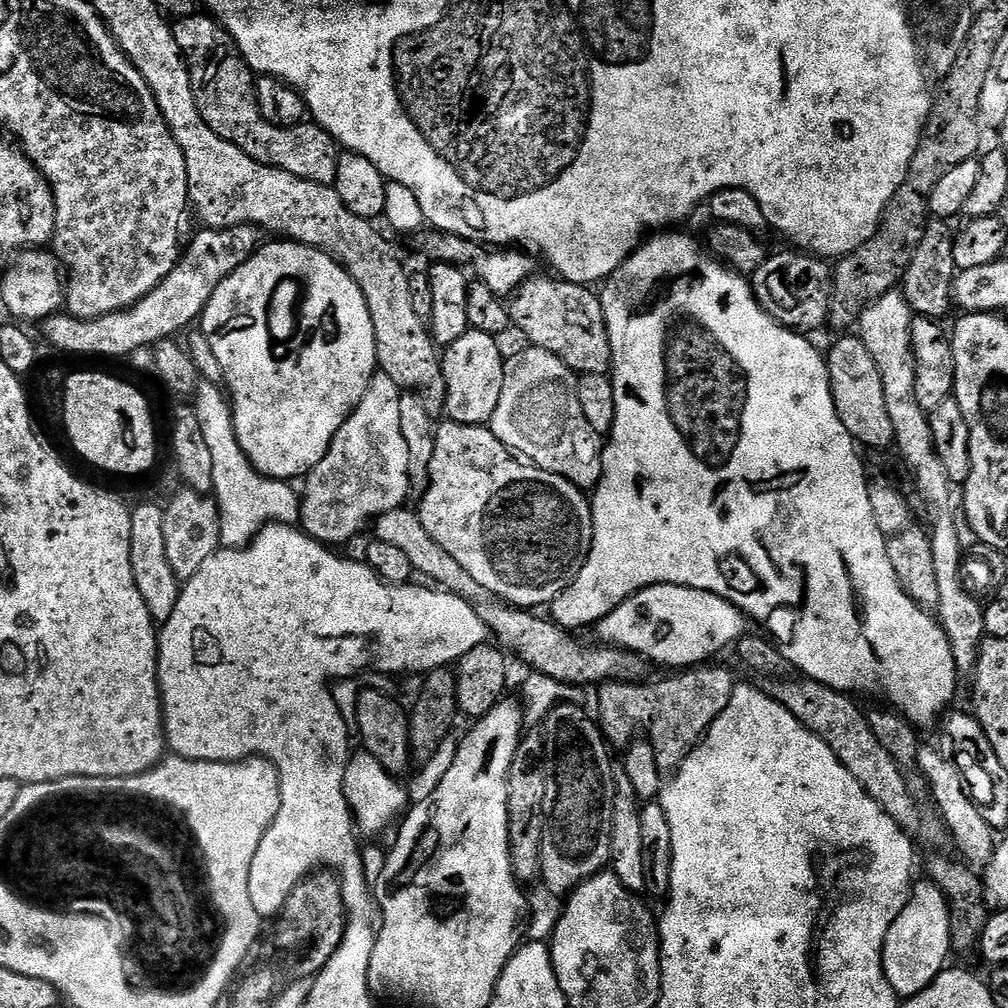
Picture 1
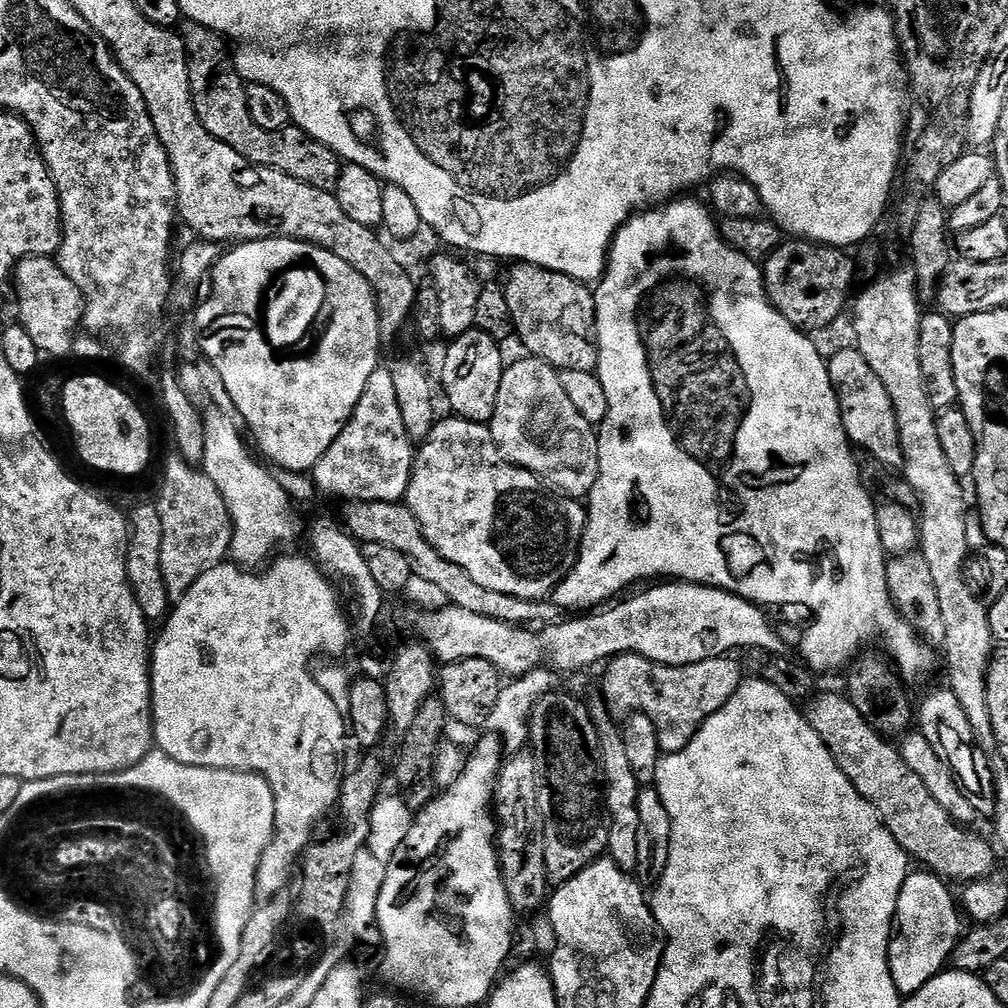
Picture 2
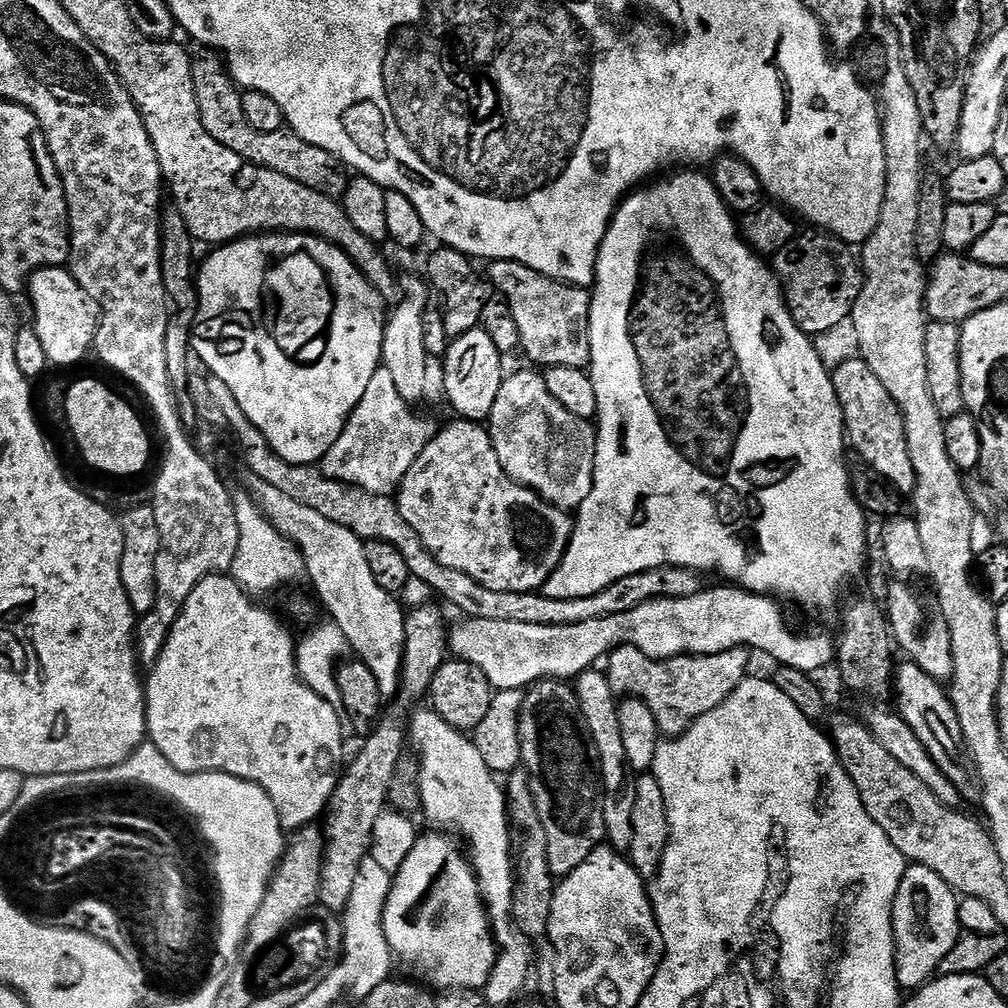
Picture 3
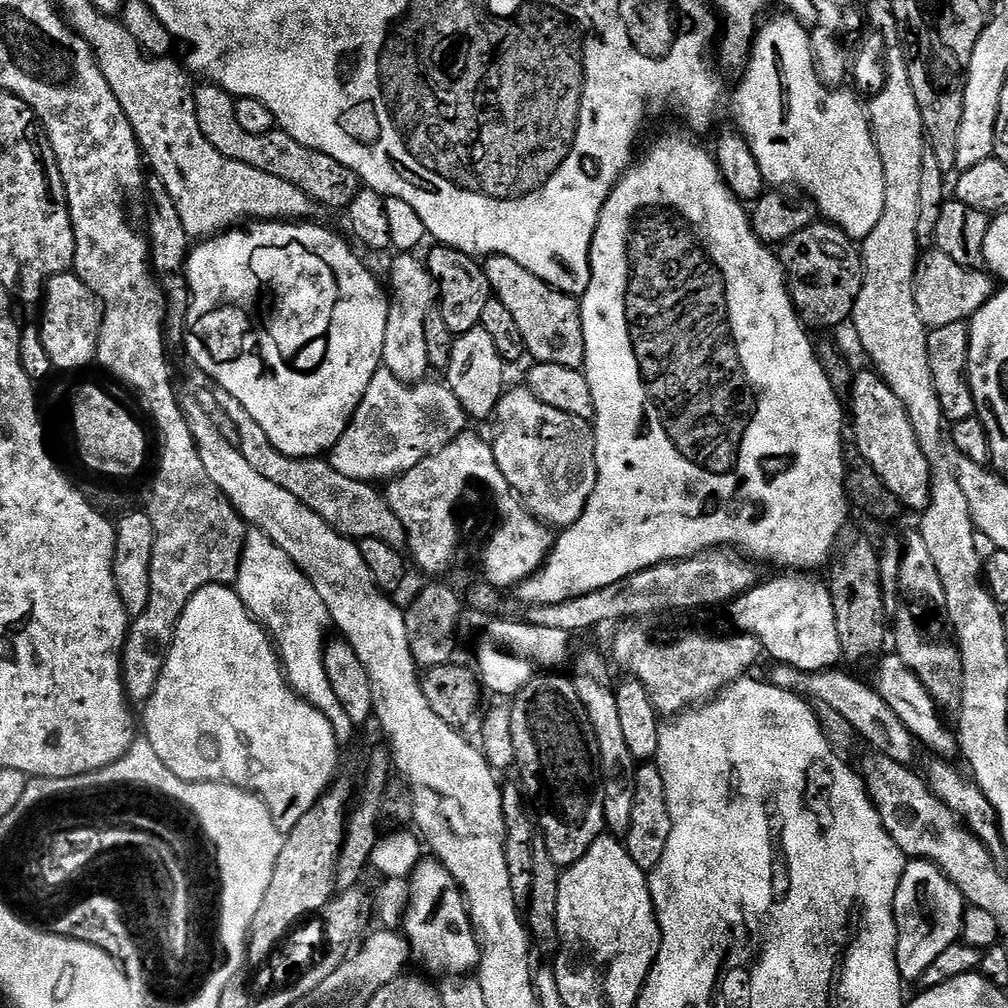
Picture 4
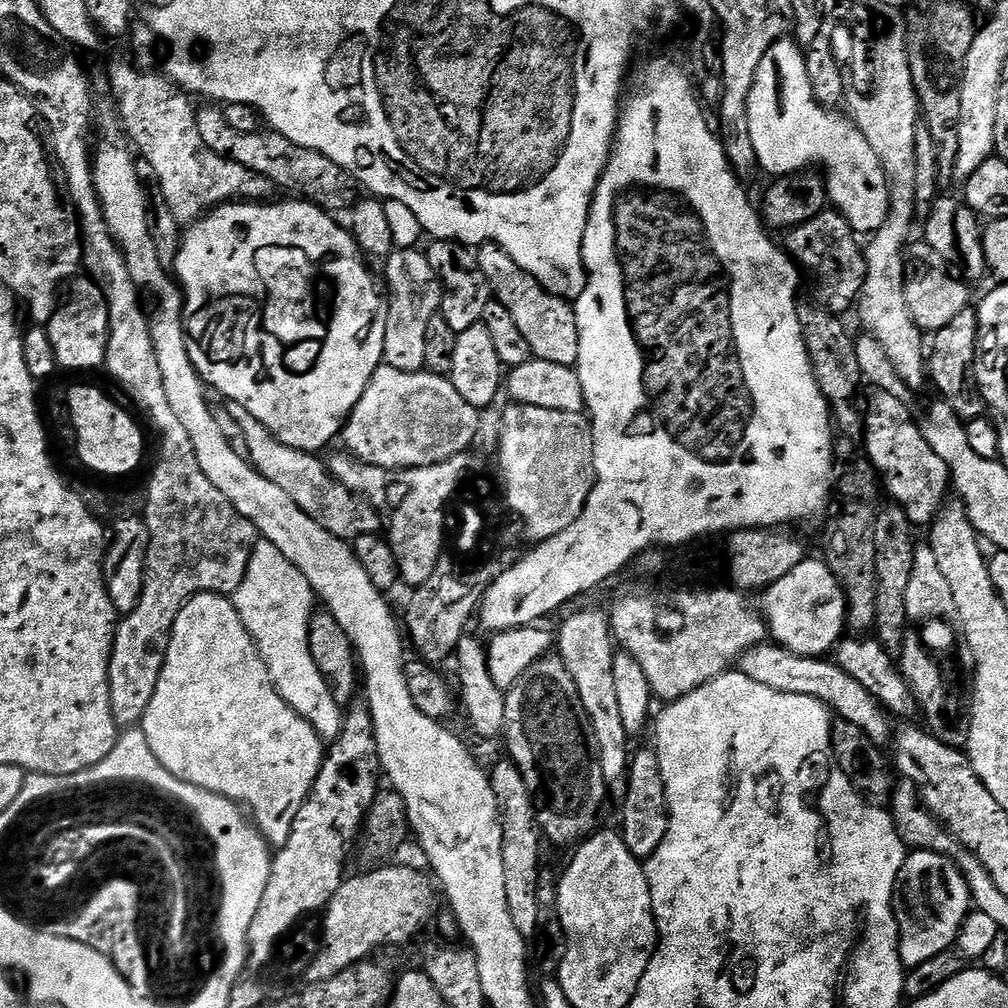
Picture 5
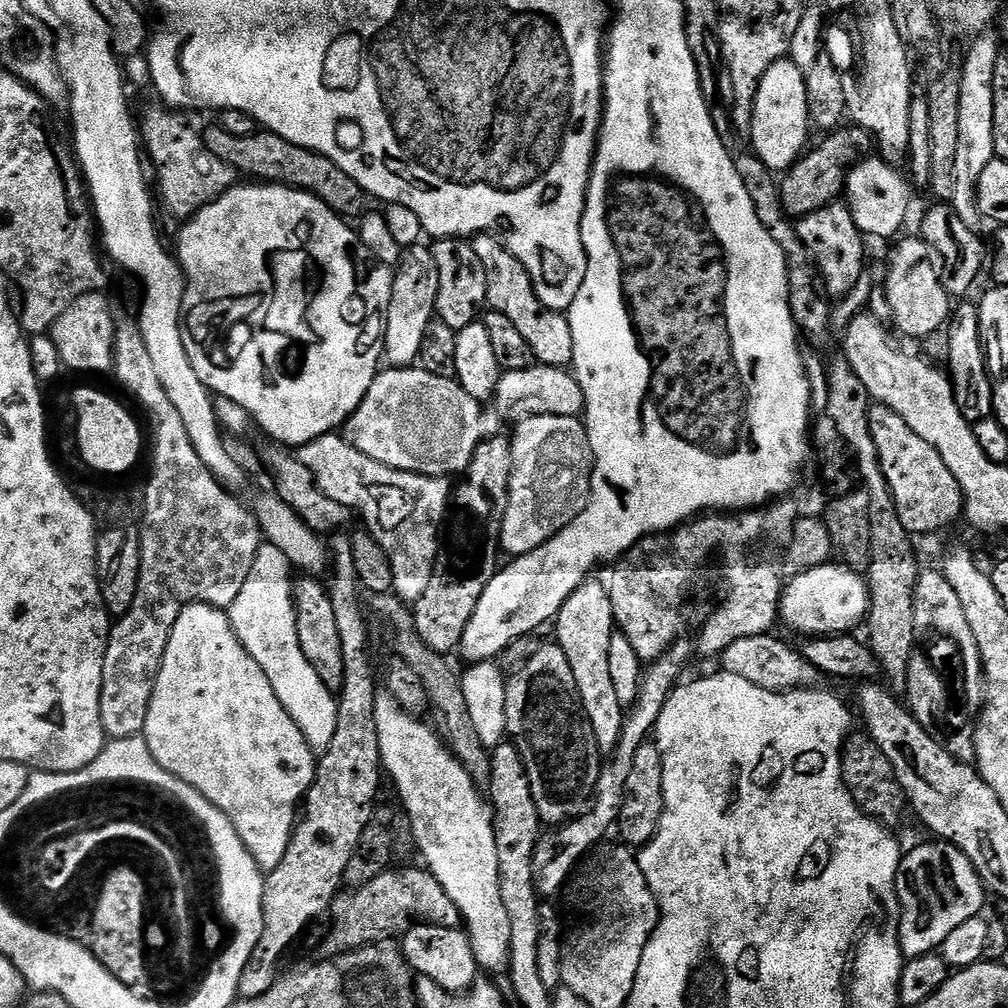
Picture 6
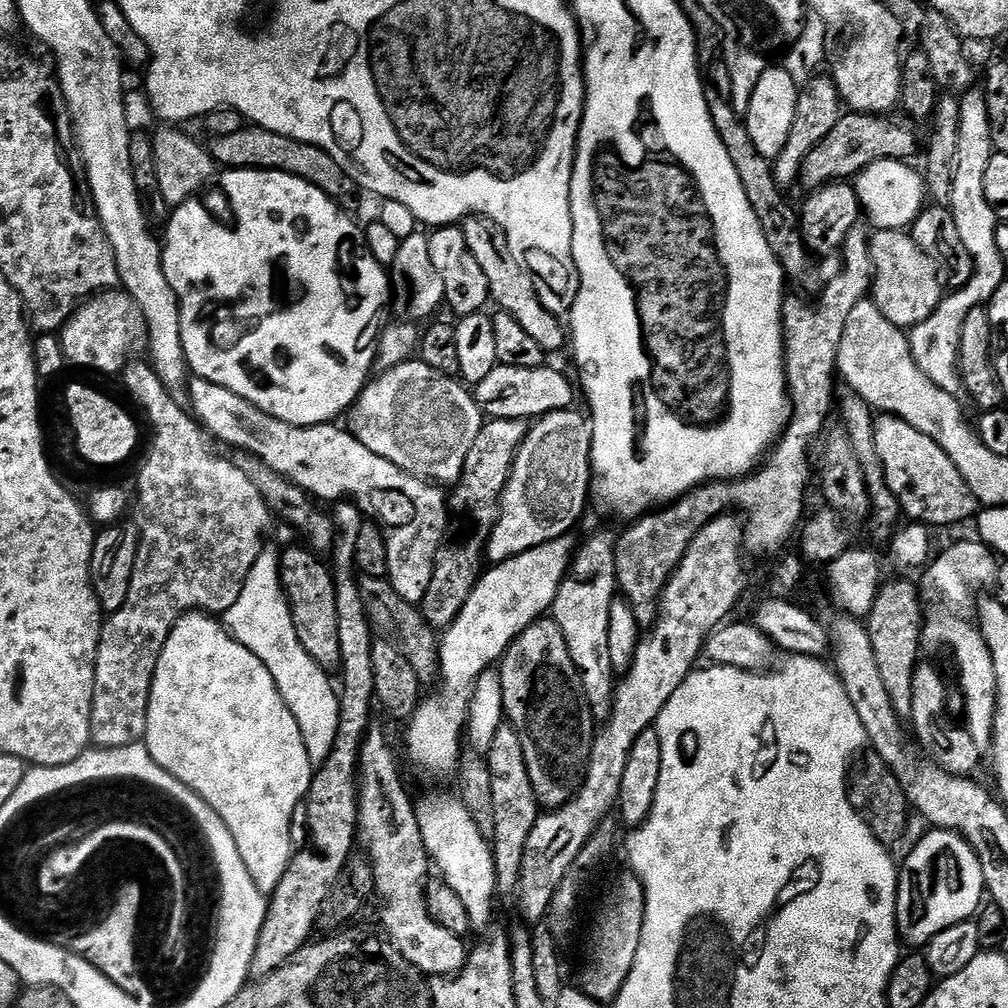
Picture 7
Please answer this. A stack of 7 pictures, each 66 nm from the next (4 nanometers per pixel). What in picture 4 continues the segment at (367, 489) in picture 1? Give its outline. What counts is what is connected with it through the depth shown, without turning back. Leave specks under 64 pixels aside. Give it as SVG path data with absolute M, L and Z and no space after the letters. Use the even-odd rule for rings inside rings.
M383 366L370 378L366 394L348 428L330 453L332 468L346 478L367 482L391 481L409 472L440 448L448 445L456 436L464 436L464 427L470 418L448 389L447 383L403 384Z

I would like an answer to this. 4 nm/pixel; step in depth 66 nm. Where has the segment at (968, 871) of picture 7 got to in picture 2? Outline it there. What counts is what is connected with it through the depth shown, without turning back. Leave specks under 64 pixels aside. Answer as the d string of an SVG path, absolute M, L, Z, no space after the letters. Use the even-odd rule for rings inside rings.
M927 870L916 871L908 875L900 891L892 944L888 948L890 974L894 978L894 986L904 998L922 990L926 982L945 971L952 952L956 949L956 941L962 936L961 913L958 911L957 901L955 904L948 893L949 885Z

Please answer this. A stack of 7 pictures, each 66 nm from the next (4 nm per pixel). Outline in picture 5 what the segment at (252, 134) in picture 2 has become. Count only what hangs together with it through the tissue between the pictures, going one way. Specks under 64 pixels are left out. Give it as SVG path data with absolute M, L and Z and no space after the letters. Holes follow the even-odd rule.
M201 107L197 111L198 134L202 134L202 142L210 151L218 154L218 158L238 162L238 166L246 166L246 170L254 170L258 175L271 180L277 189L285 188L288 191L285 193L309 200L311 204L317 204L329 214L340 214L336 212L344 211L347 213L361 199L362 192L358 181L346 169L338 166L338 162L326 158L326 154L313 148L299 148L280 132L272 132L268 136L243 136L230 126L230 122L226 122L223 107L208 107L212 108Z

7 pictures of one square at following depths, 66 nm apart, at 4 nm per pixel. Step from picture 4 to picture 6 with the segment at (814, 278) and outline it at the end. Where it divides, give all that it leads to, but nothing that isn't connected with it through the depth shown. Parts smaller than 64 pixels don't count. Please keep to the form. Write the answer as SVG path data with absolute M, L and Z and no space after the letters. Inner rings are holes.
M833 202L806 214L795 221L798 238L809 252L816 266L822 288L829 297L842 296L850 291L864 272L865 237L854 222L854 214L847 203Z

